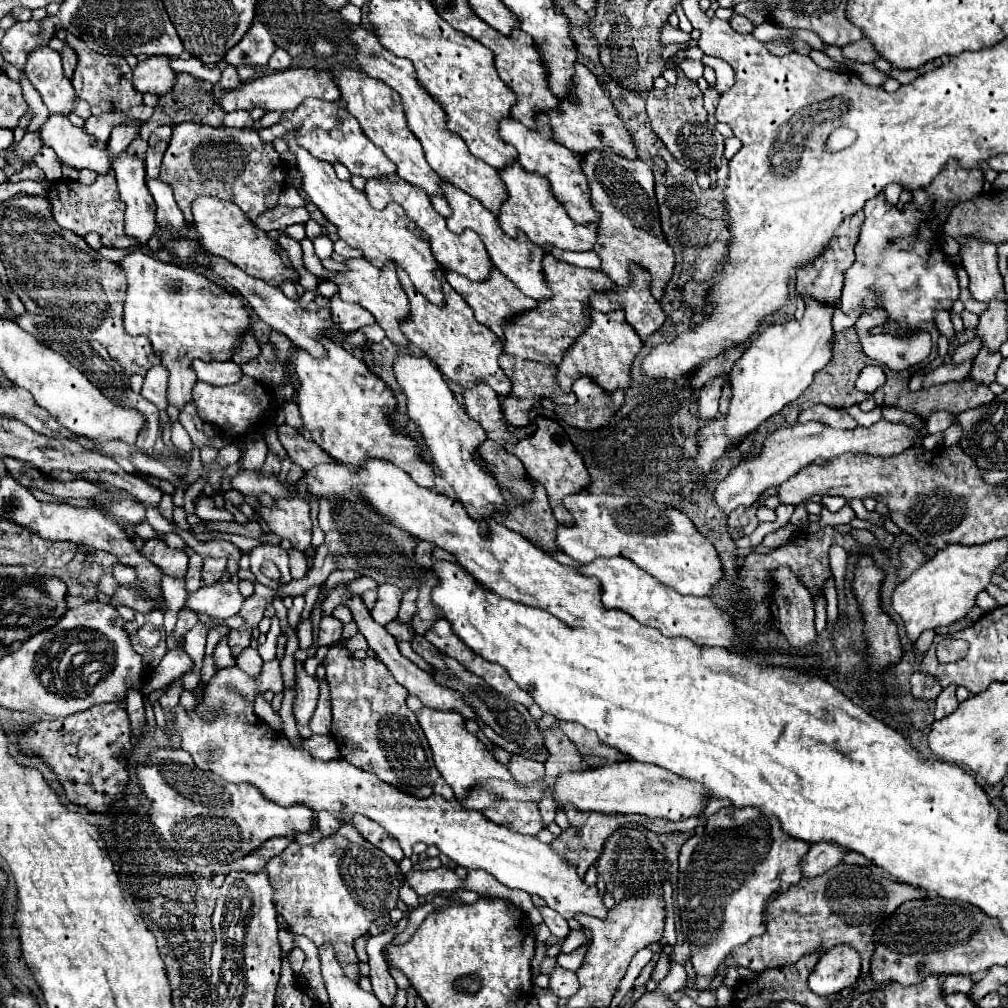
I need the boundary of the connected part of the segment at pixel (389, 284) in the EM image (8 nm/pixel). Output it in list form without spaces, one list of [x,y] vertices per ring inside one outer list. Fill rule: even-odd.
[[[353,258],[353,260],[347,260],[345,262],[351,270],[349,272],[341,272],[337,274],[335,278],[331,278],[337,286],[339,286],[339,296],[343,296],[345,302],[351,302],[351,304],[359,304],[363,306],[365,310],[369,310],[377,324],[385,330],[387,338],[395,344],[395,346],[409,346],[409,340],[403,336],[403,332],[399,330],[399,324],[403,320],[407,320],[409,316],[409,300],[407,300],[407,294],[403,292],[401,288],[401,282],[393,270],[391,264],[387,264],[385,270],[379,270],[377,266],[373,266],[369,260],[365,258]]]

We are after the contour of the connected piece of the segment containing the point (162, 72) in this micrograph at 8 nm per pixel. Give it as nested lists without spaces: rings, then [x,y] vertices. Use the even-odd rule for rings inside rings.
[[[149,56],[145,62],[139,62],[133,70],[133,84],[139,92],[167,94],[177,82],[177,74],[171,70],[171,58],[167,56]]]

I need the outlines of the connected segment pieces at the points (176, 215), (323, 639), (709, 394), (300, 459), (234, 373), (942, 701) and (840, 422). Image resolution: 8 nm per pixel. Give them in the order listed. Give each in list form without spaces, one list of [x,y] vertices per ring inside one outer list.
[[[147,176],[147,188],[149,188],[149,192],[151,192],[151,196],[155,198],[155,204],[157,204],[159,226],[171,228],[173,232],[185,228],[187,222],[183,220],[183,212],[175,204],[171,186],[165,184],[161,178],[149,178]]]
[[[323,616],[321,624],[319,624],[319,636],[317,636],[313,648],[321,648],[323,644],[331,646],[333,642],[337,642],[341,638],[341,628],[343,628],[343,624],[337,618]]]
[[[721,374],[713,380],[709,380],[699,392],[699,418],[703,420],[711,420],[717,416],[717,406],[719,406],[719,398],[721,398],[721,390],[723,386],[729,384],[729,374]]]
[[[287,424],[277,426],[277,436],[283,448],[287,450],[289,458],[299,464],[305,472],[307,468],[315,468],[315,464],[325,464],[327,460],[331,460],[331,456],[327,456],[315,442],[303,438],[303,434],[295,432],[295,428]]]
[[[195,360],[193,370],[197,372],[197,378],[203,382],[209,382],[213,386],[225,386],[225,384],[235,384],[241,380],[243,372],[235,362],[203,362]]]
[[[947,686],[947,688],[943,688],[941,690],[941,694],[937,696],[937,708],[935,708],[935,718],[937,720],[941,720],[941,718],[945,718],[947,714],[951,714],[955,708],[957,708],[957,698],[955,698],[955,690],[957,690],[957,686]]]
[[[823,404],[819,406],[813,406],[809,410],[805,410],[801,416],[799,416],[799,422],[801,424],[807,424],[811,420],[821,420],[823,424],[831,426],[831,428],[841,428],[841,430],[853,430],[857,426],[857,422],[845,412],[845,410],[839,410],[839,408],[827,408]]]

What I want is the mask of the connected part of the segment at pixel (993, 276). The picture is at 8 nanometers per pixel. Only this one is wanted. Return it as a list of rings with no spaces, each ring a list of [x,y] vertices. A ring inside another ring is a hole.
[[[967,236],[967,240],[961,242],[959,254],[963,268],[969,274],[969,290],[975,300],[989,302],[991,298],[1005,296],[1003,278],[997,270],[997,246],[993,242],[973,240],[973,236]]]

